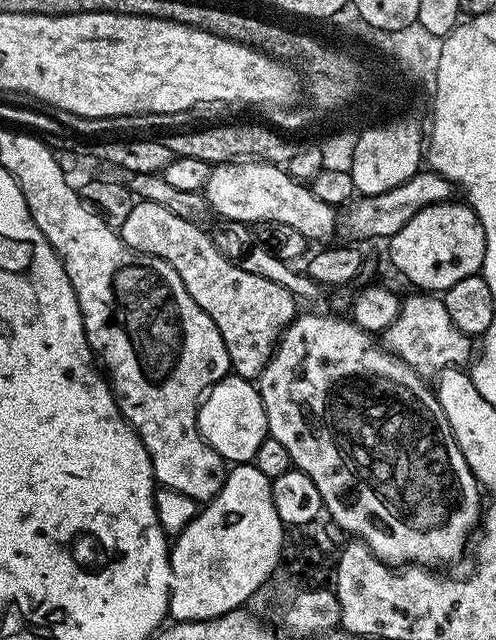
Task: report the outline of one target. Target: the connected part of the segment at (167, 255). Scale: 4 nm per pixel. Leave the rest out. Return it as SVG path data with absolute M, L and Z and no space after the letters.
M140 200L133 203L130 215L126 217L126 222L122 222L118 231L122 242L126 242L126 246L147 256L162 258L162 262L166 262L174 270L174 274L182 278L190 298L194 298L196 305L211 318L214 326L218 326L218 334L222 334L222 342L226 342L226 350L232 363L231 371L242 378L255 381L270 362L281 334L296 319L298 315L297 297L292 296L290 290L286 290L286 286L278 286L278 282L258 278L258 274L250 274L247 270L242 270L242 266L234 266L234 262L224 257L222 250L214 246L211 235L207 231L204 233L204 230L199 224L186 222L186 218L178 218L174 210L158 202Z

